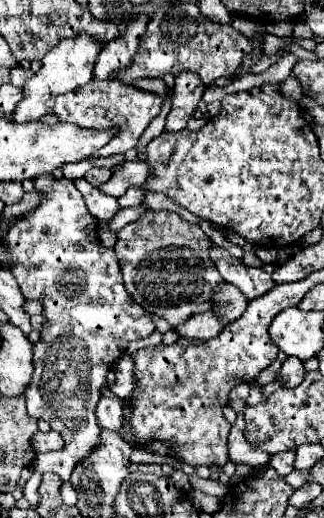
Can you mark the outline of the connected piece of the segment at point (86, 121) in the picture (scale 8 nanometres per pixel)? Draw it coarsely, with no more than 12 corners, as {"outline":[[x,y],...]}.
{"outline":[[117,79],[59,95],[53,113],[117,129],[91,159],[133,149],[161,111],[157,95]]}

